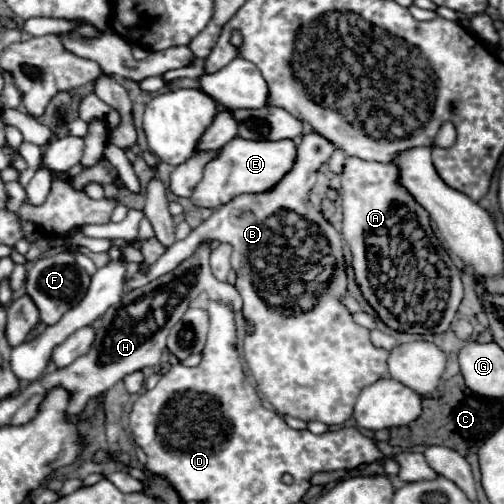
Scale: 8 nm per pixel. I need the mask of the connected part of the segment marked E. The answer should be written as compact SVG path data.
M233 138L221 148L221 156L205 166L203 180L197 184L191 200L199 208L217 208L239 194L259 194L273 190L293 168L297 144L293 140L245 140Z

